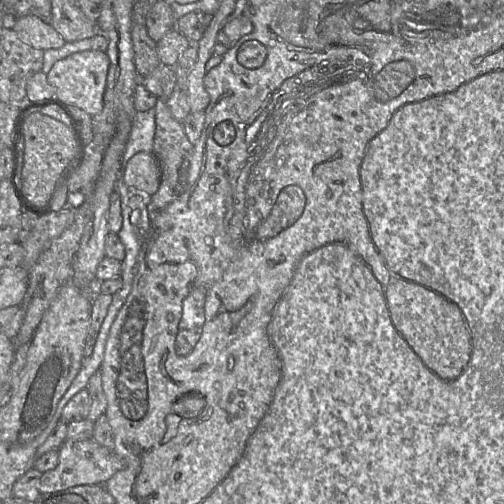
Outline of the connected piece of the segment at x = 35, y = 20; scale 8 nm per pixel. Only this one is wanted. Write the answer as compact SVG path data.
M34 15L13 17L8 24L22 40L37 49L57 49L66 43L50 23Z

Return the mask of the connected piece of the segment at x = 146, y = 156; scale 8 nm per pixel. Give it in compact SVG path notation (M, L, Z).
M136 153L126 165L123 180L128 188L154 195L160 185L160 166L153 153Z

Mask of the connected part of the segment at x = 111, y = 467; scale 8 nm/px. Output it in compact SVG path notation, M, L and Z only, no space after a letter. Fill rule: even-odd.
M93 438L82 441L66 440L58 449L58 465L42 474L38 482L40 493L52 493L79 485L104 485L116 472L126 467L123 458Z

